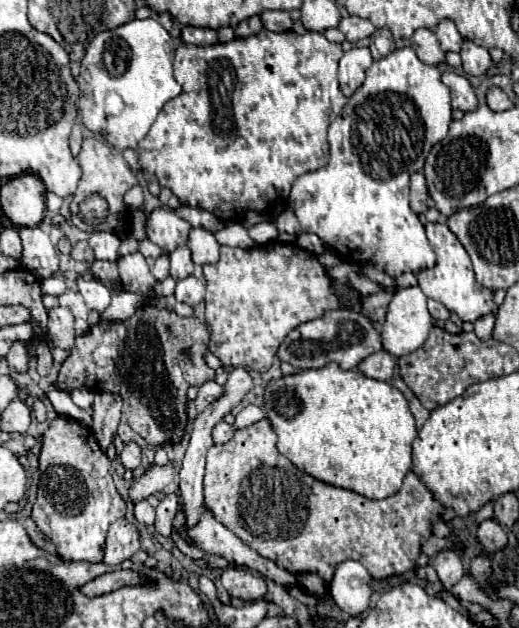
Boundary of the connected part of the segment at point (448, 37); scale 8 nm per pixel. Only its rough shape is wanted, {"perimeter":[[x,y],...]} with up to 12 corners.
{"perimeter":[[444,19],[436,37],[444,51],[460,51],[462,35]]}

